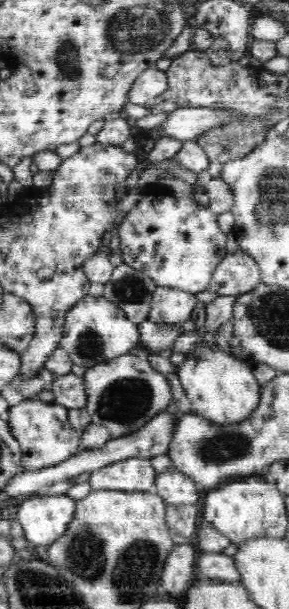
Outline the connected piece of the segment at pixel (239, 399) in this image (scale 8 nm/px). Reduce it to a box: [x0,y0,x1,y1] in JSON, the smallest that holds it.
[178,346,262,425]

